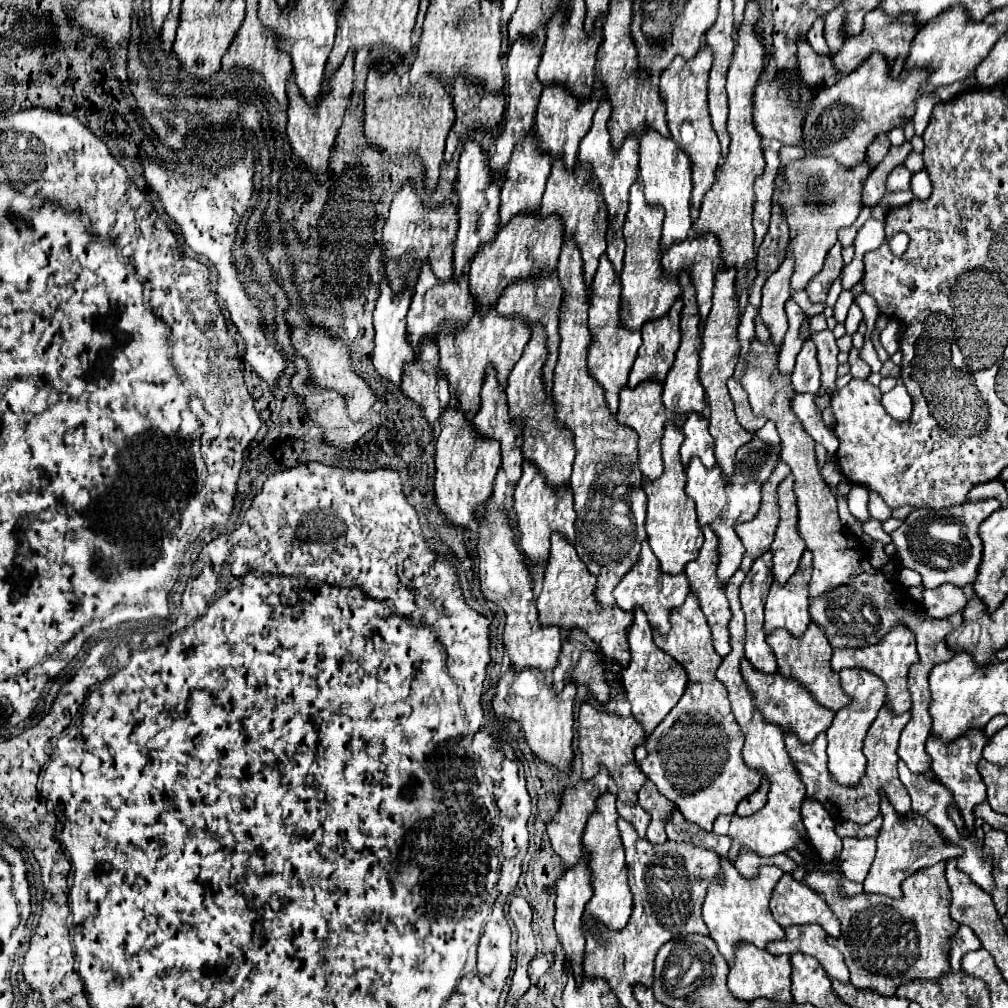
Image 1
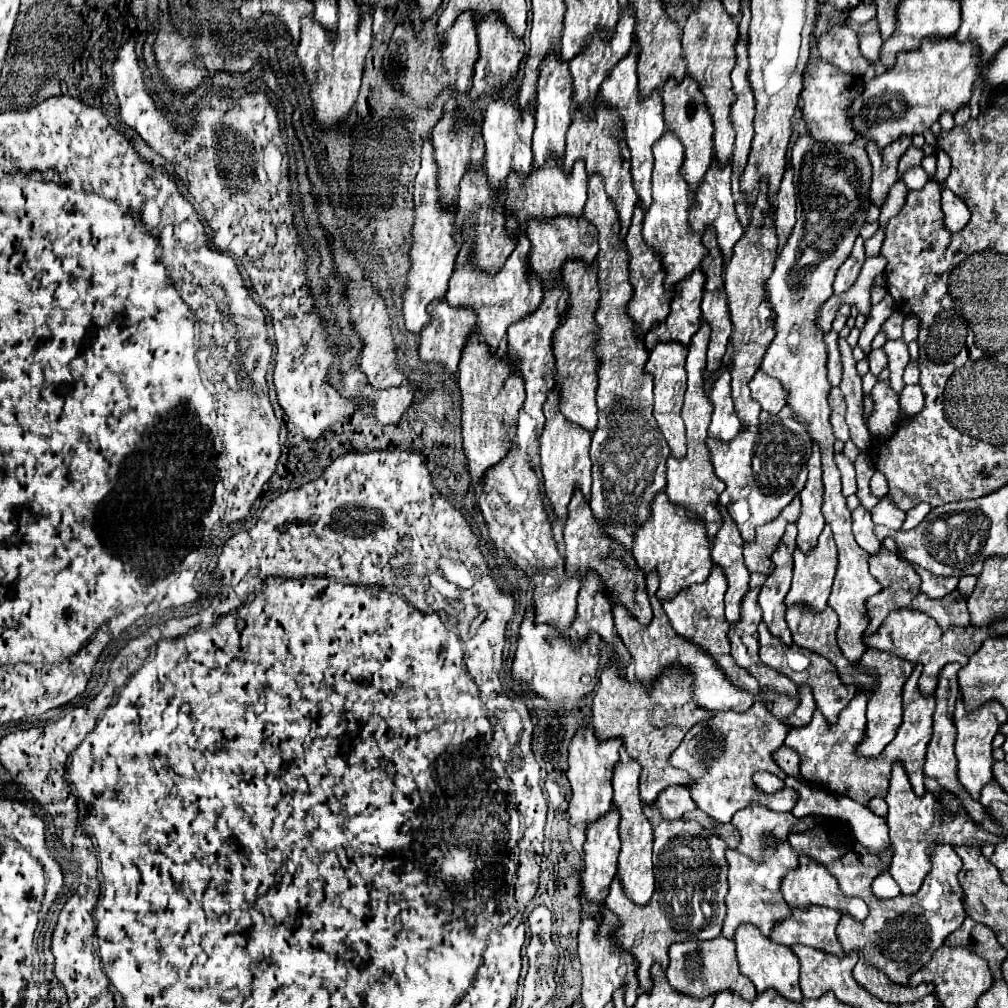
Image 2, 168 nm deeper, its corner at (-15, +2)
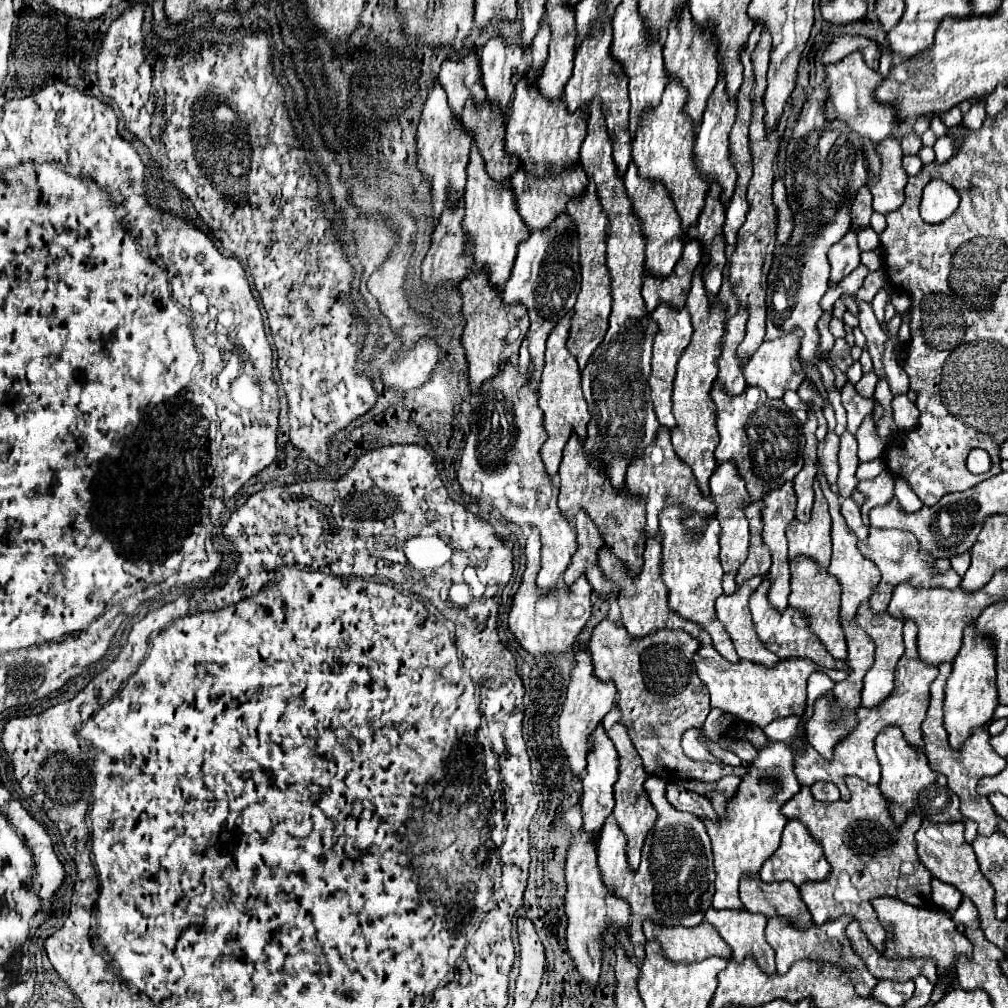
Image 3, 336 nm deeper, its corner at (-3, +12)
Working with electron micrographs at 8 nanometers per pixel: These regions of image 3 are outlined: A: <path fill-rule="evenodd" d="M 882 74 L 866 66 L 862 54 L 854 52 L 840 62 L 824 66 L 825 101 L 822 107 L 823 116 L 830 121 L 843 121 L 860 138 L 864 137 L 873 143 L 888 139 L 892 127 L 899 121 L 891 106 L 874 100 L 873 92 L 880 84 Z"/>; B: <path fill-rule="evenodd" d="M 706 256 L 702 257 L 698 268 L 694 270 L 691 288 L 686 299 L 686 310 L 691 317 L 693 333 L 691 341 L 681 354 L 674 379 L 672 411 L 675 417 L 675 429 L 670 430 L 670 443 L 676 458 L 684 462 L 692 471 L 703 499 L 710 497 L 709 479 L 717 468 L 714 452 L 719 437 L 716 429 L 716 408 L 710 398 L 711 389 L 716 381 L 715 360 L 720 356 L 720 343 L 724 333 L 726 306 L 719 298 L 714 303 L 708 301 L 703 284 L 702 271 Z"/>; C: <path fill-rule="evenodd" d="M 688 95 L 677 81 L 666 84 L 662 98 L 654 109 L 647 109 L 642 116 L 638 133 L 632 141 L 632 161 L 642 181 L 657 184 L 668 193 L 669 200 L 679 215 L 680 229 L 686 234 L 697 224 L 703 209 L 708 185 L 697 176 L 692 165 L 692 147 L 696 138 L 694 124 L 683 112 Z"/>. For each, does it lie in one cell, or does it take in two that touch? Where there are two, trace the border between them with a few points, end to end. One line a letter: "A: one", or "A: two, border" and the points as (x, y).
A: one
B: one
C: one

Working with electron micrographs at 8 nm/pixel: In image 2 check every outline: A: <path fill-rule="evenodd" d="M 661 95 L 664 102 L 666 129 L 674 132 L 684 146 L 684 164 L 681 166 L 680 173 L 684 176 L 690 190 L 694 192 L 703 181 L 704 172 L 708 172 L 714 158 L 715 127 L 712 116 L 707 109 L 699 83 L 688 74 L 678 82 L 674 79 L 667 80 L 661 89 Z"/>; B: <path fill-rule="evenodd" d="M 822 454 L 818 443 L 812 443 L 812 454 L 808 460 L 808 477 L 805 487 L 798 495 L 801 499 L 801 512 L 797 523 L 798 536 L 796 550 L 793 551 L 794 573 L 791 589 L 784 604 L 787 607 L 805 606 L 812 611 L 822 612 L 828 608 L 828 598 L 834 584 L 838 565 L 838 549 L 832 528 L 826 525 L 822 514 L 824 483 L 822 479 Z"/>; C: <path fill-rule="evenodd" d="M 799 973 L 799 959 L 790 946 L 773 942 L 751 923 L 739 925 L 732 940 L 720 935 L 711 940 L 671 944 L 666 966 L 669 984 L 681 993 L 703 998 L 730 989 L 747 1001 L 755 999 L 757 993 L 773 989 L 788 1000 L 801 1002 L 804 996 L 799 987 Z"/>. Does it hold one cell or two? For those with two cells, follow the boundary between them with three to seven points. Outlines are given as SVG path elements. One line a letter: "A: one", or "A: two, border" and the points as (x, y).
A: one
B: two, border (826, 525), (822, 528), (814, 546), (808, 551), (805, 552), (796, 547)
C: two, border (734, 939), (733, 943), (735, 945), (738, 969), (751, 982), (757, 992)

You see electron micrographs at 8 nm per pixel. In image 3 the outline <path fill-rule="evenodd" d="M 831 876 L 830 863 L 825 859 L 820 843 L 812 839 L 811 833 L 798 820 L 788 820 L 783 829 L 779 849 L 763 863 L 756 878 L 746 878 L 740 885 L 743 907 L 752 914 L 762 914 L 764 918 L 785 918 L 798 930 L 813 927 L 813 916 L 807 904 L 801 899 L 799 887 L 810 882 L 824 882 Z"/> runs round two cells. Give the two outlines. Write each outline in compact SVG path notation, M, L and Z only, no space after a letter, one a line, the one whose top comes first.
M788 820L783 829L781 845L779 849L763 863L762 870L758 877L763 882L784 882L789 881L800 887L810 882L824 882L831 876L830 863L825 859L820 843L812 839L811 833L806 830L798 820Z
M760 877L746 878L740 885L743 907L764 918L785 918L798 930L813 927L813 916L801 899L799 887L792 882L763 882Z

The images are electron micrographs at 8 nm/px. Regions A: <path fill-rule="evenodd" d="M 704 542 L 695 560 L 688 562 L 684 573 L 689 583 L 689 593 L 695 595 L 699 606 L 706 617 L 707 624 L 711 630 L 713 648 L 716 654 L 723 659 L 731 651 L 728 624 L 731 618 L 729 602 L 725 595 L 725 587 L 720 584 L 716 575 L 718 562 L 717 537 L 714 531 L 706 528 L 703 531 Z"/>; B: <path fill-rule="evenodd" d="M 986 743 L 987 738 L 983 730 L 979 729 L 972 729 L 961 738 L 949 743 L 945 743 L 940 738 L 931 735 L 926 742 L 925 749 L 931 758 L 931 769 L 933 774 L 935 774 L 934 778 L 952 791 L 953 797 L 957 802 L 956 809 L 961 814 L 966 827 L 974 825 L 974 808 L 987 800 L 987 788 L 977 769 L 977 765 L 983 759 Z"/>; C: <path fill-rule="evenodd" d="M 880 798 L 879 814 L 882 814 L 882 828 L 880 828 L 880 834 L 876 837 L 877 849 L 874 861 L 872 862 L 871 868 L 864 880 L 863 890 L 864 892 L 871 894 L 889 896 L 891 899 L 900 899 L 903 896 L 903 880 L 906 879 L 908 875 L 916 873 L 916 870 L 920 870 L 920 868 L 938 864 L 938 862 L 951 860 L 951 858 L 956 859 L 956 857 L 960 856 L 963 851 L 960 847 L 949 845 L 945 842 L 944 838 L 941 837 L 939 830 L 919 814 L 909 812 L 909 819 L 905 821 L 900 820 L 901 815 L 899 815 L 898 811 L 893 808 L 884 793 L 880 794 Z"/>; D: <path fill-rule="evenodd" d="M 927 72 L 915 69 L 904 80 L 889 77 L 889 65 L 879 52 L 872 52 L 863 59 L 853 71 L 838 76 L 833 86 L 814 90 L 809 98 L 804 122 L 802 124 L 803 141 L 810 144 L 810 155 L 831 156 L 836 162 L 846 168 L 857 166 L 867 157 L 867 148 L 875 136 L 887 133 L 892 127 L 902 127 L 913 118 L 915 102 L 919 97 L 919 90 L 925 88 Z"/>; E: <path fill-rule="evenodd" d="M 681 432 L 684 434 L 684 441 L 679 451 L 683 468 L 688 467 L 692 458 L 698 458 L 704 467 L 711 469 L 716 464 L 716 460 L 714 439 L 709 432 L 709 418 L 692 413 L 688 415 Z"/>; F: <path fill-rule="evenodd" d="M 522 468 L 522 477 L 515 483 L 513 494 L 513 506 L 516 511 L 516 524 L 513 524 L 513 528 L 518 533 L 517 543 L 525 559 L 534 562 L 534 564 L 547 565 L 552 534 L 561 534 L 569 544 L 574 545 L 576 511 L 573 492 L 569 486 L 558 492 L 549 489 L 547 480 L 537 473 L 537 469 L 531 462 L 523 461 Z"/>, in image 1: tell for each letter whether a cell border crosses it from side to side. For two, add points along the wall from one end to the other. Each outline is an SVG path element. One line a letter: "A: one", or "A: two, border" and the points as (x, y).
A: one
B: one
C: one
D: one
E: one
F: one

